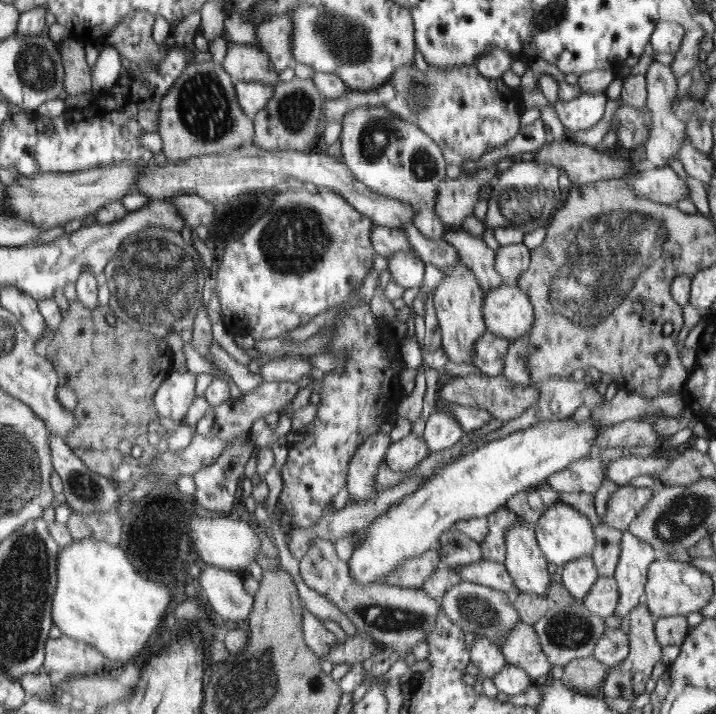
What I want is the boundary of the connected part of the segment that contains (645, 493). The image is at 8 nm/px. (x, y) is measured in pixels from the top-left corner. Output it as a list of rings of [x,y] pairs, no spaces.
[[[628,484],[610,495],[606,503],[606,514],[595,517],[596,524],[608,524],[616,530],[628,531],[629,524],[642,512],[655,488],[631,487]]]

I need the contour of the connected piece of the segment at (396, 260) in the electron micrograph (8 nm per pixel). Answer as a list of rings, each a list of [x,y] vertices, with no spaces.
[[[412,250],[396,251],[388,258],[388,271],[392,275],[391,279],[409,289],[415,286],[421,286],[424,277],[423,260]]]

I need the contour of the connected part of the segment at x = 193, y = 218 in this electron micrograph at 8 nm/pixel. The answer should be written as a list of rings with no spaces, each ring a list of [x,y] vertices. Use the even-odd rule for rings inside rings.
[[[199,194],[198,195],[180,195],[167,197],[168,201],[172,201],[176,205],[176,209],[180,211],[180,215],[184,217],[184,223],[189,228],[200,226],[212,226],[214,220],[214,210],[216,205],[208,203]]]

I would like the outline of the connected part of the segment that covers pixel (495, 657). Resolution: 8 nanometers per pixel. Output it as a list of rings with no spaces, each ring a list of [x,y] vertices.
[[[478,637],[470,648],[470,661],[478,667],[484,676],[496,677],[496,673],[506,664],[506,658],[492,639]]]

